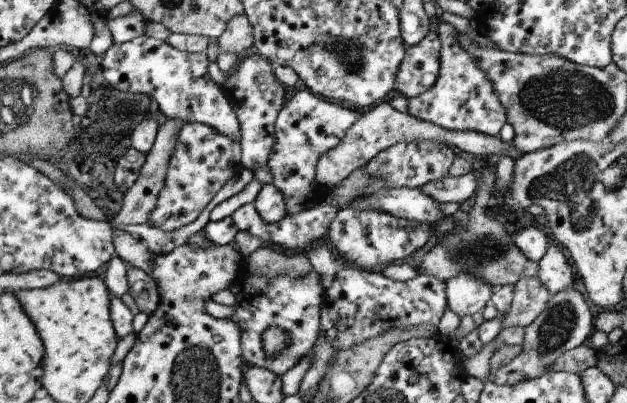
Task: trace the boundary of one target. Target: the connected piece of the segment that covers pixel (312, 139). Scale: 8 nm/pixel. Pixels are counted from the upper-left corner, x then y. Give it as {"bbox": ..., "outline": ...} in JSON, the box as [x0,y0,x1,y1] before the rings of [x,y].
{"bbox":[267,86,363,215],"outline":[[[303,86],[295,90],[292,99],[286,102],[276,122],[276,143],[267,165],[274,176],[273,185],[286,198],[289,215],[323,204],[316,198],[321,189],[319,182],[316,182],[317,165],[326,152],[343,142],[349,129],[363,113],[325,99]]]}

